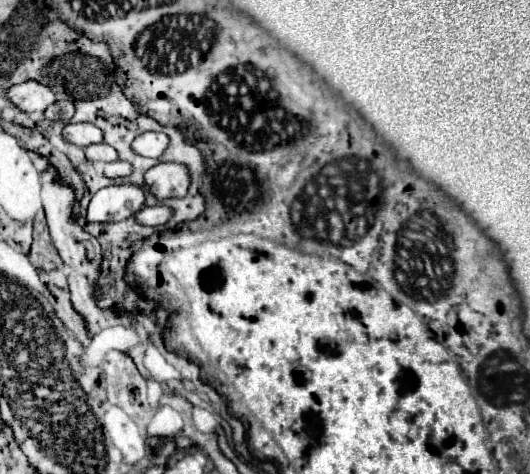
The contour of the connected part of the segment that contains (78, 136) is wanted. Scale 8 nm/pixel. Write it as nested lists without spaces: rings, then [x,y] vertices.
[[[70,122],[70,124],[66,124],[62,136],[68,142],[72,142],[72,144],[76,144],[80,148],[86,148],[88,144],[96,144],[96,142],[104,140],[102,130],[98,126],[94,126],[94,124],[88,124],[88,122],[80,122],[80,124]]]

